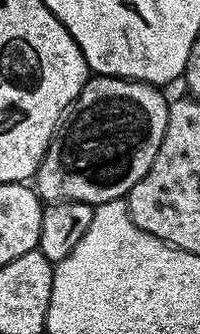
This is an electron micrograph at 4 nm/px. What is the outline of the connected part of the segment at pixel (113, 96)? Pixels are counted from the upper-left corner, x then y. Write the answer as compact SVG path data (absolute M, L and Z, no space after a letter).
M91 76L59 121L48 151L38 168L36 192L43 202L83 201L97 207L125 198L130 189L136 187L140 179L144 179L148 167L152 167L152 159L156 159L156 151L160 151L170 110L168 97L162 92L161 88L145 81Z

